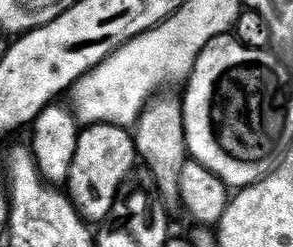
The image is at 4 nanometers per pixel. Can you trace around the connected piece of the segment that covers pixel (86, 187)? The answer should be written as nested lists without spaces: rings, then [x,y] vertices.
[[[95,123],[79,130],[76,154],[66,184],[70,200],[85,222],[100,221],[107,213],[113,212],[118,201],[116,192],[119,191],[120,184],[131,175],[136,163],[138,165],[136,142],[127,128]]]

